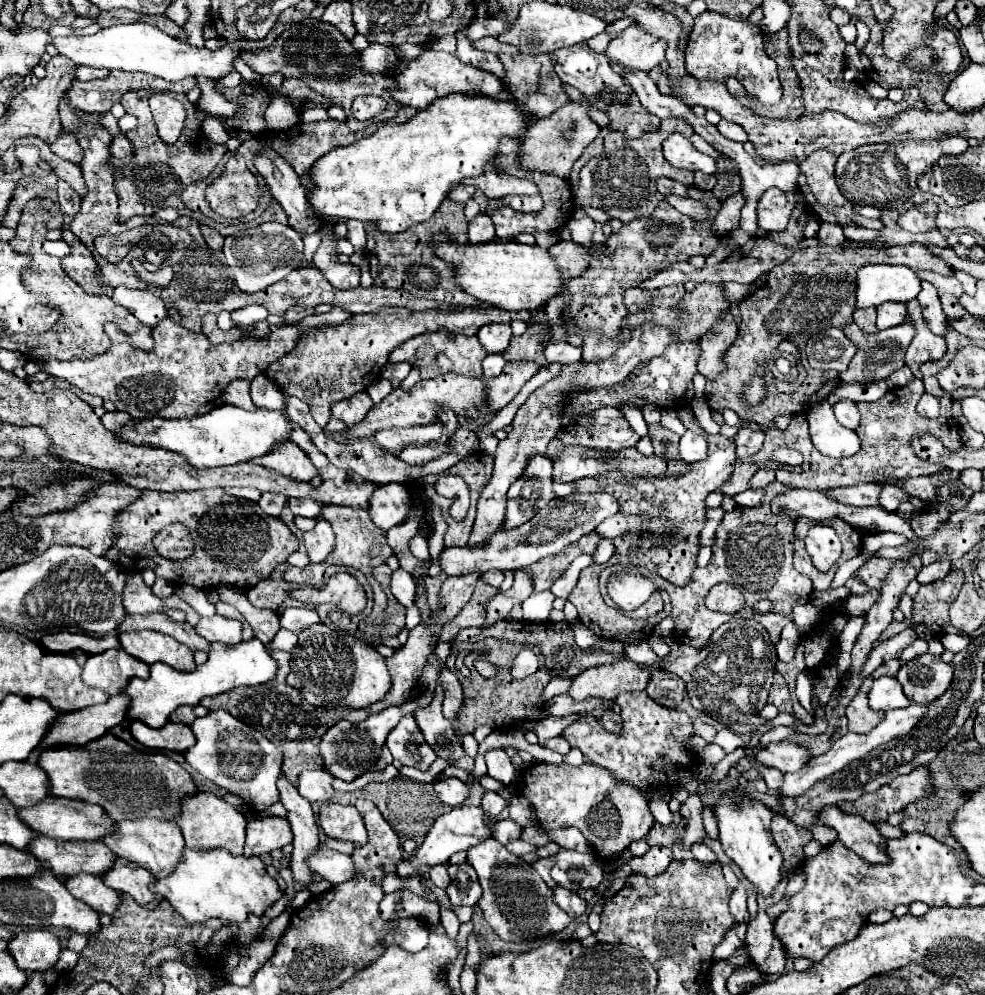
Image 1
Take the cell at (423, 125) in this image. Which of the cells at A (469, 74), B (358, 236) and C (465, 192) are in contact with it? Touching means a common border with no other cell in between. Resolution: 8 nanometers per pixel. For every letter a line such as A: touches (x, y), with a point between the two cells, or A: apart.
A: touches (460, 94)
B: touches (356, 219)
C: touches (451, 186)

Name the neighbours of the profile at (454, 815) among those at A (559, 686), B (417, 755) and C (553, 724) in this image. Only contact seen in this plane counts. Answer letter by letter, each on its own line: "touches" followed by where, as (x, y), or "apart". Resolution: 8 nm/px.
A: apart
B: apart
C: apart

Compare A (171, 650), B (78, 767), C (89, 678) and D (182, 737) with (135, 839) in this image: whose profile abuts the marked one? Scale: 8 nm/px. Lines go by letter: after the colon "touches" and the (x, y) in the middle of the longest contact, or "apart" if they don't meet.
A: apart
B: touches (146, 817)
C: apart
D: apart

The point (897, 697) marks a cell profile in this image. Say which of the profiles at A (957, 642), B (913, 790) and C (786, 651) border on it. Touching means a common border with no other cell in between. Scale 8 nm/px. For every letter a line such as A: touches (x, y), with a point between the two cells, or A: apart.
A: apart
B: apart
C: apart

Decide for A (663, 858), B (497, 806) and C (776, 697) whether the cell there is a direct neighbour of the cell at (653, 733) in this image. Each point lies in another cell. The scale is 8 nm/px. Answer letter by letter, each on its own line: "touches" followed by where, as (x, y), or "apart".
A: apart
B: apart
C: apart

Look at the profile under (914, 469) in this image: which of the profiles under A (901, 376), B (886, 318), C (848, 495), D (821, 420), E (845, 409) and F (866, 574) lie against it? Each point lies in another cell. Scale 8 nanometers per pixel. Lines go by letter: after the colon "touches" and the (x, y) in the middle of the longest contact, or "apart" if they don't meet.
A: touches (902, 385)
B: apart
C: touches (854, 485)
D: touches (844, 457)
E: touches (860, 415)
F: apart

